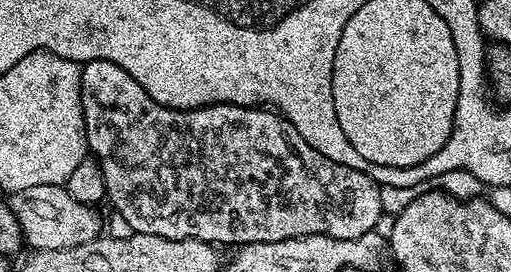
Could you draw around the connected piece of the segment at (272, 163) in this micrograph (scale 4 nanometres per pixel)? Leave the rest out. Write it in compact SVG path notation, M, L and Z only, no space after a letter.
M90 61L81 69L81 105L85 119L85 136L88 139L88 150L94 156L102 169L102 177L106 181L106 199L111 210L126 217L132 230L138 235L153 235L154 237L166 237L167 239L197 239L217 245L224 243L273 243L274 241L286 241L297 239L307 235L325 235L335 239L349 239L350 237L362 237L362 233L370 233L377 230L380 217L382 218L382 201L379 200L381 184L361 171L359 167L342 165L338 161L330 161L330 157L322 157L314 145L310 145L290 125L290 121L283 115L272 109L260 107L231 107L228 103L215 103L209 107L197 105L193 111L179 111L171 105L165 105L154 101L126 69L122 69L119 63L110 61Z

